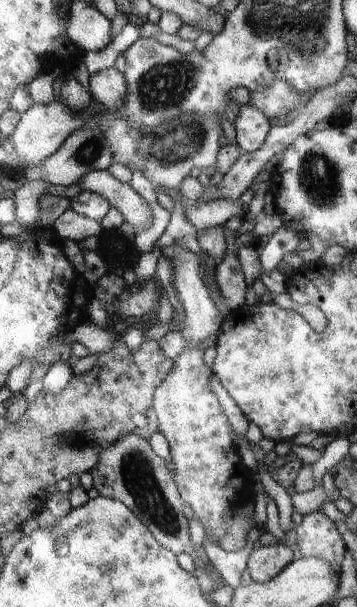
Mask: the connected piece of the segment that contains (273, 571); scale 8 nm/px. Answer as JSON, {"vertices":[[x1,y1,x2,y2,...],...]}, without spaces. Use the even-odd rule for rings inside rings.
{"vertices":[[283,541,274,545,264,546,250,551,246,569,252,578,252,582,265,584,275,578,291,563,291,550,283,546]]}

